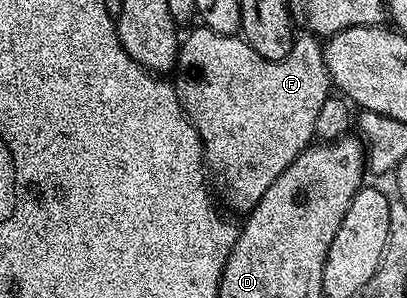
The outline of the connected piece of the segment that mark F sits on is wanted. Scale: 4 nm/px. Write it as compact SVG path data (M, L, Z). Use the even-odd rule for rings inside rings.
M202 26L191 30L188 36L186 33L182 37L179 59L175 61L175 91L201 138L203 158L213 177L214 187L223 191L222 203L227 203L232 213L246 214L254 210L265 190L269 190L269 186L273 186L273 182L281 178L284 170L316 139L317 114L333 92L331 75L323 57L323 44L314 35L303 34L296 39L285 58L266 60L247 44L242 35L217 34Z

